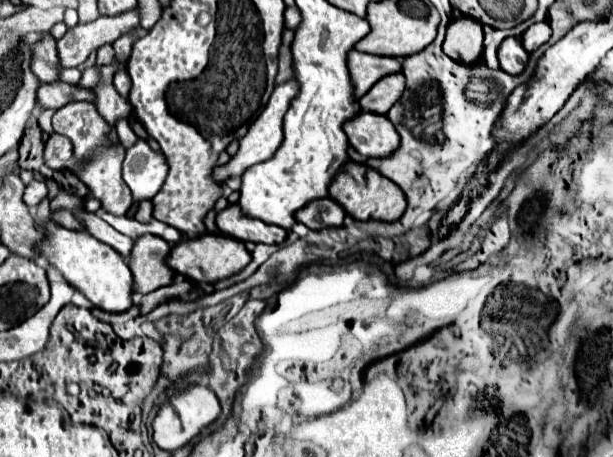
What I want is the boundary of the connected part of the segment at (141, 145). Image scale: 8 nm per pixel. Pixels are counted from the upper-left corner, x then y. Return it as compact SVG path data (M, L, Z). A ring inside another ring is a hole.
M139 139L131 149L127 149L123 161L123 179L129 185L135 203L153 199L163 187L167 171L169 167L163 153L155 153L147 141Z

